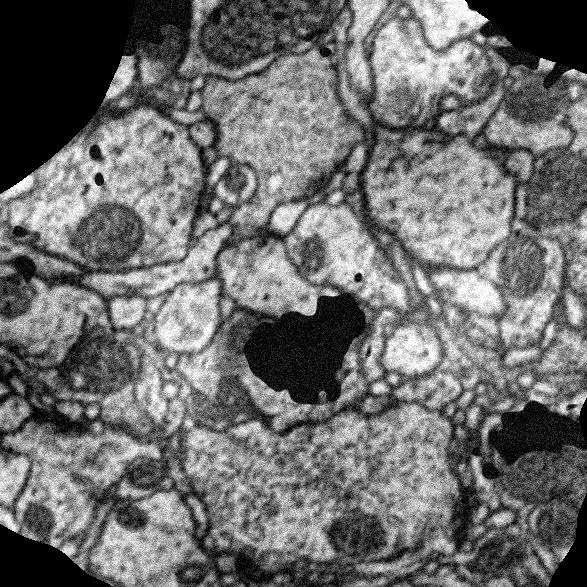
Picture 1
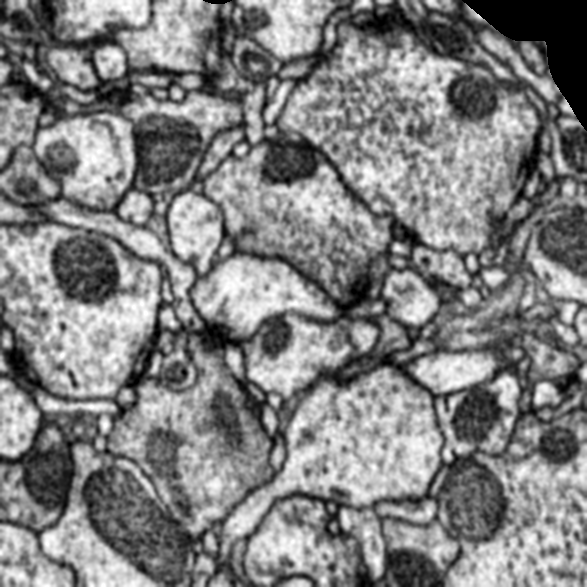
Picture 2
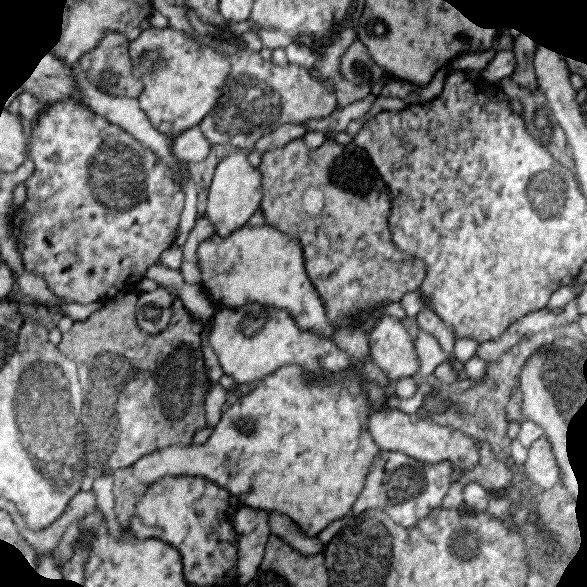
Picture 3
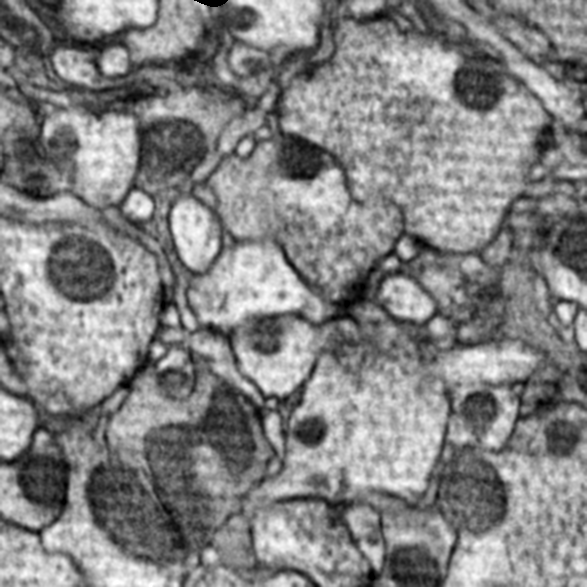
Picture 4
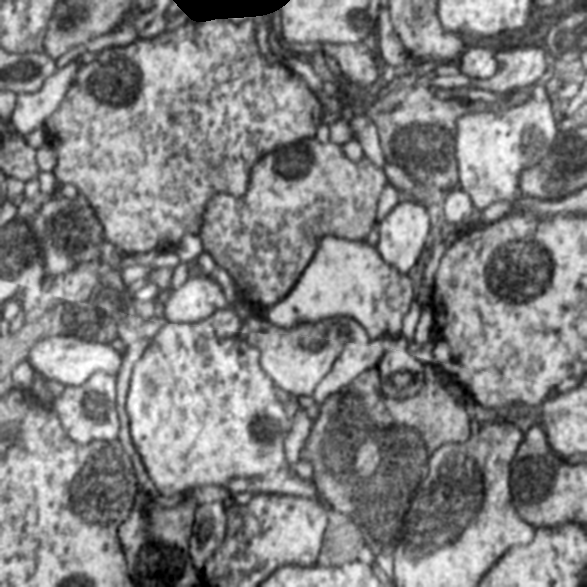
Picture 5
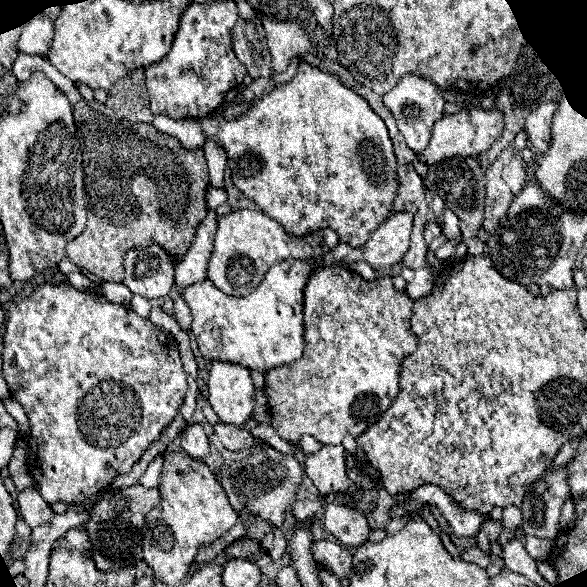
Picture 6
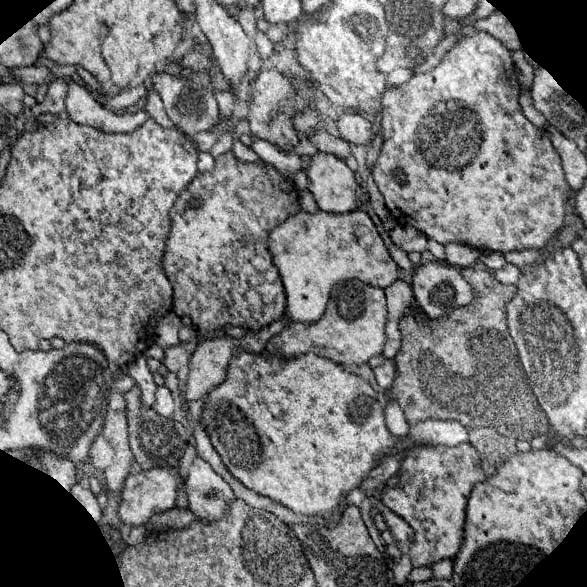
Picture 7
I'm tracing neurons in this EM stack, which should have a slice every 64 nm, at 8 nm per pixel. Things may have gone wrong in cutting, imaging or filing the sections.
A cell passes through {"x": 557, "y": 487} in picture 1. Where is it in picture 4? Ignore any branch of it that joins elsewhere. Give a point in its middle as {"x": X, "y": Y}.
{"x": 583, "y": 262}

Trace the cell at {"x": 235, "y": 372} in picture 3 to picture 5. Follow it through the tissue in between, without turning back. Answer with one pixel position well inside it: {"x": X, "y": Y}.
{"x": 296, "y": 354}

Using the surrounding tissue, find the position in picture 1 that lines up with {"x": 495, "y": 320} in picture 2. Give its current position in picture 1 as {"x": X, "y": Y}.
{"x": 499, "y": 365}

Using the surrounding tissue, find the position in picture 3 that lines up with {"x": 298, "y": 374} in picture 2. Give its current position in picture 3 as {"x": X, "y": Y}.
{"x": 261, "y": 368}

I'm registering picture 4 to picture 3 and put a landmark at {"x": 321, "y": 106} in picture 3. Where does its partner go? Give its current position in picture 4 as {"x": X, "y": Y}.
{"x": 234, "y": 114}

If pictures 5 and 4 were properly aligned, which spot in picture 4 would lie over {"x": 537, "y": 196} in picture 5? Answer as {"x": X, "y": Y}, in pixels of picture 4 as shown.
{"x": 60, "y": 194}

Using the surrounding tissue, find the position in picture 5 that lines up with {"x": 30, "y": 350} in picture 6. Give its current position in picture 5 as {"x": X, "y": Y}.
{"x": 564, "y": 362}

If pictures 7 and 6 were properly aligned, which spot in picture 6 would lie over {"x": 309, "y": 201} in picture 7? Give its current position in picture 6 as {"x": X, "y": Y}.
{"x": 257, "y": 380}

